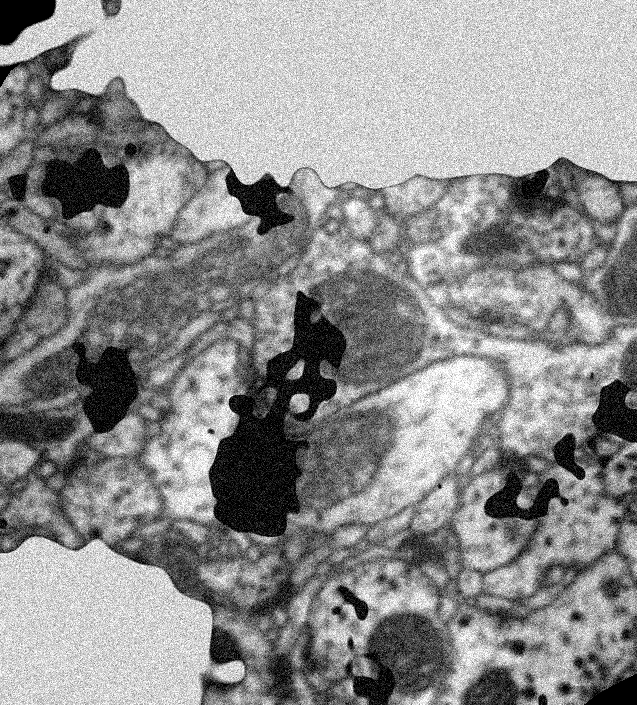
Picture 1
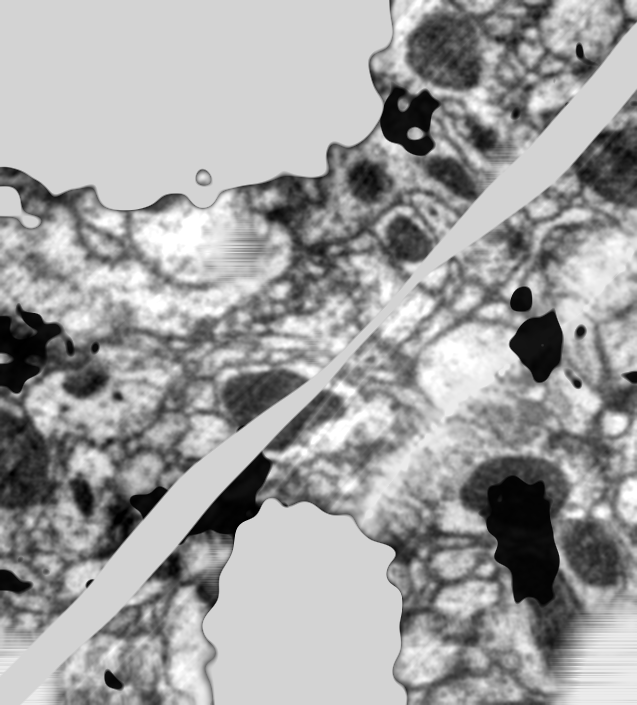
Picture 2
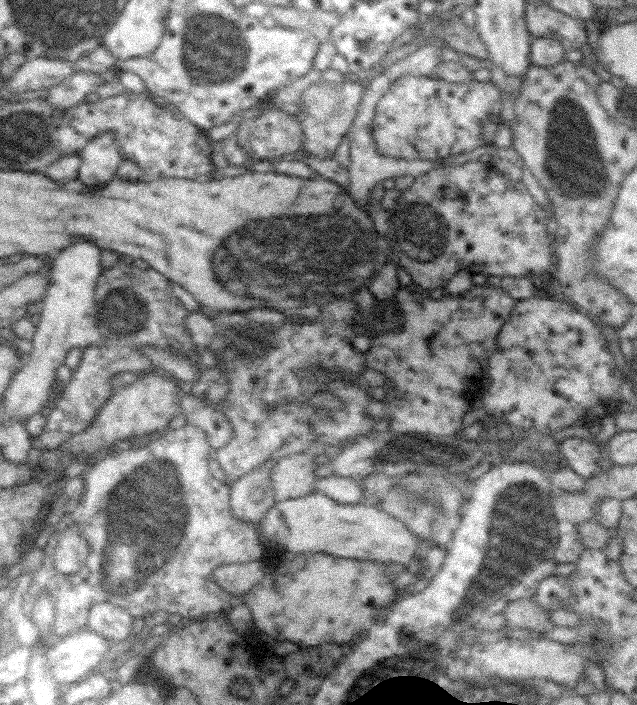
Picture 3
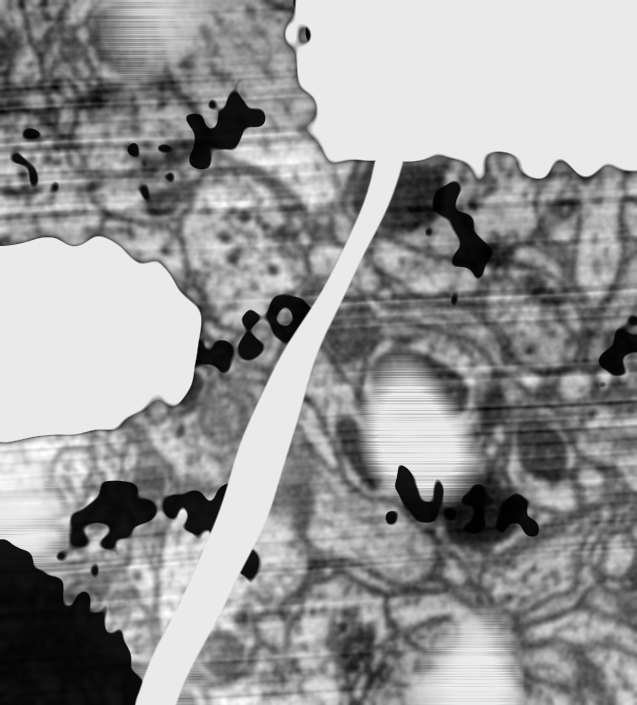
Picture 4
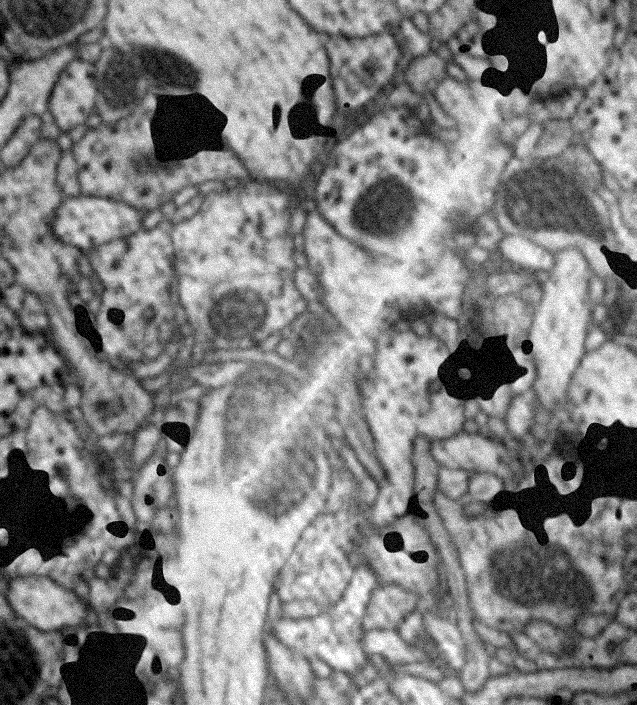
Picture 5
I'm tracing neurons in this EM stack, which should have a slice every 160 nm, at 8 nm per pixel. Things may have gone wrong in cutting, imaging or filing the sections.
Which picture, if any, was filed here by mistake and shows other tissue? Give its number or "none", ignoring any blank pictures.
2

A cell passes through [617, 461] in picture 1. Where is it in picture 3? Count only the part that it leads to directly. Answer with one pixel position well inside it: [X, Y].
[71, 93]

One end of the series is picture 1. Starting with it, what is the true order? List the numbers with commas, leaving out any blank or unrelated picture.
1, 3, 5, 4

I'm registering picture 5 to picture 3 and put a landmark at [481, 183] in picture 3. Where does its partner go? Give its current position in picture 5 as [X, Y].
[188, 252]

